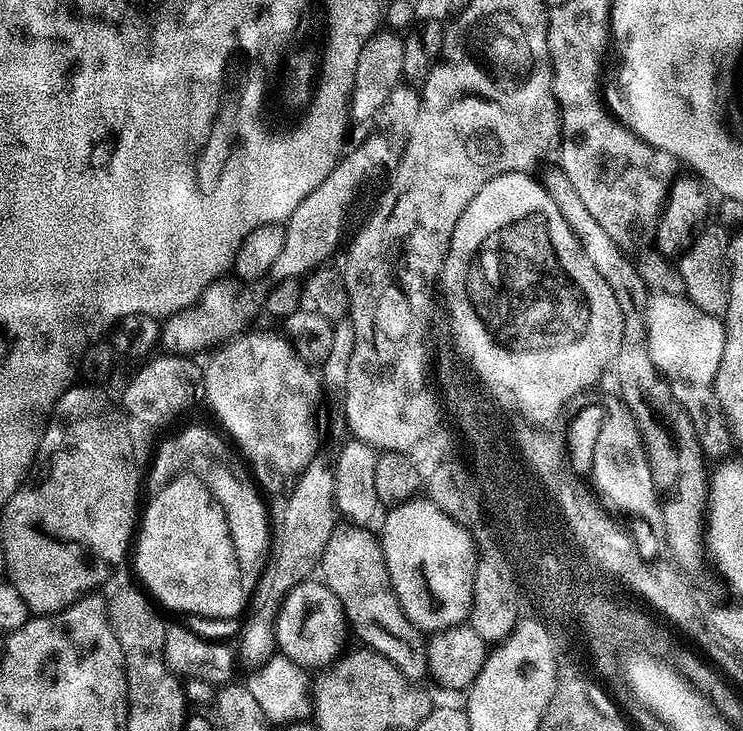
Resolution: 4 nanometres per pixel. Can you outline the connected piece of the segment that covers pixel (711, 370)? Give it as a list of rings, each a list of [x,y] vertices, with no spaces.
[[[658,292],[648,297],[644,326],[648,354],[656,369],[669,381],[707,385],[715,381],[724,345],[724,322],[721,317],[698,310],[698,306],[691,304],[684,296]]]

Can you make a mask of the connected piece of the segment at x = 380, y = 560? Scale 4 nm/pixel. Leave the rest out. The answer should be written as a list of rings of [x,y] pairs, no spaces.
[[[345,523],[343,527],[336,526],[330,534],[329,541],[326,542],[326,550],[318,565],[319,579],[331,590],[334,598],[338,598],[338,602],[342,602],[347,627],[350,629],[351,635],[353,632],[360,639],[359,643],[363,647],[371,648],[372,651],[382,654],[390,662],[394,662],[394,666],[398,666],[398,670],[407,680],[423,681],[428,676],[426,640],[421,629],[414,627],[406,618],[398,598],[394,594],[390,574],[386,570],[386,558],[379,539],[373,533],[367,532],[365,528],[357,528],[355,524]]]

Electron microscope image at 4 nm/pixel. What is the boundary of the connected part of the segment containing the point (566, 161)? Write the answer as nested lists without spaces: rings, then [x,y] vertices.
[[[564,100],[566,114],[560,114],[560,142],[558,167],[570,178],[574,191],[582,198],[586,210],[610,234],[614,246],[629,254],[639,254],[655,241],[656,227],[668,194],[678,179],[678,161],[666,150],[658,150],[653,144],[647,144],[624,124],[614,117],[611,111],[600,116],[600,108],[588,108],[588,100]]]

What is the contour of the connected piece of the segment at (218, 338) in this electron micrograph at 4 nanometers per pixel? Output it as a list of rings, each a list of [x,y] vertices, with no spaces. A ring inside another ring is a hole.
[[[235,278],[215,280],[210,286],[206,286],[206,290],[202,290],[202,294],[190,307],[163,321],[159,347],[165,353],[189,358],[195,357],[195,352],[215,350],[241,335],[251,325],[248,323],[255,318],[256,311],[261,311],[265,295],[265,285],[260,282],[252,283]]]

